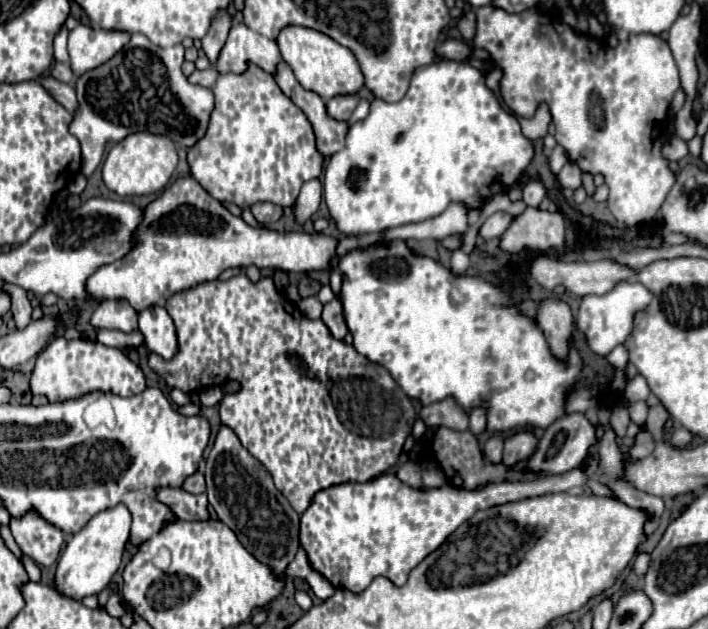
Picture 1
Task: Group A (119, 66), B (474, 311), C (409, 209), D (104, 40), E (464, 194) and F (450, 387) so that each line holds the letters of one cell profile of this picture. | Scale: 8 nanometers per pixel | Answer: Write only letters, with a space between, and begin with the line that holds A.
A
B F
C E
D

